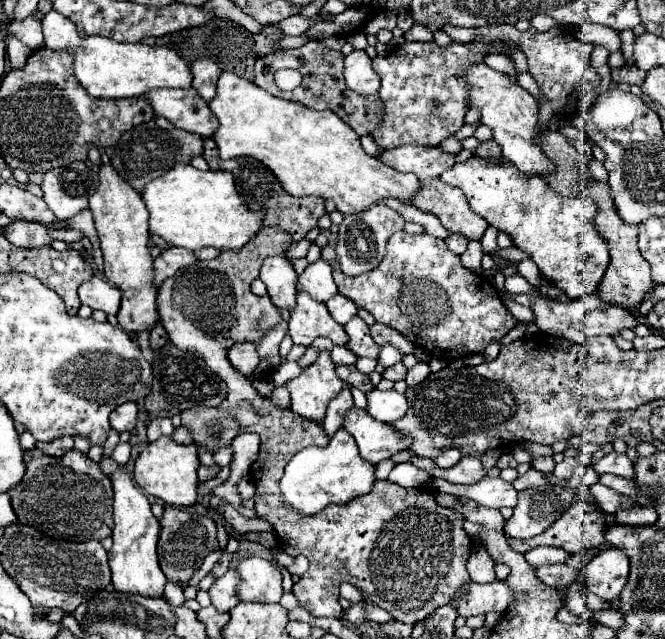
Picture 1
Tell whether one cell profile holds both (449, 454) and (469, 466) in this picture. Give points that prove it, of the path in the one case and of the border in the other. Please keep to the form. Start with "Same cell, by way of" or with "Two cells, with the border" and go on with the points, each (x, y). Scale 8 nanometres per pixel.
Two cells, with the border (434, 460), (436, 467), (451, 469), (460, 462), (463, 455)

